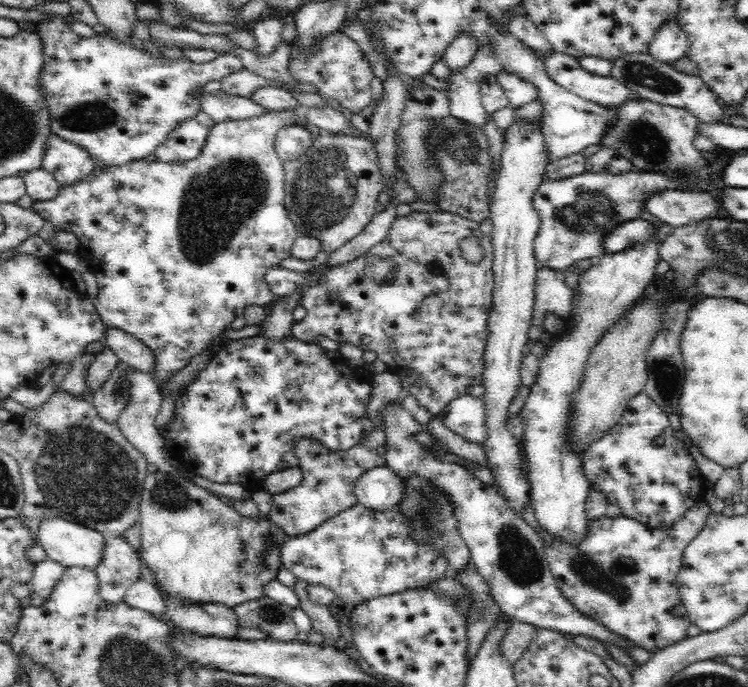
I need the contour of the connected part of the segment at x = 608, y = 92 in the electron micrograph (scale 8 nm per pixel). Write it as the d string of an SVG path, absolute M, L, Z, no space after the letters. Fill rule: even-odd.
M552 50L543 61L550 78L556 84L602 107L618 108L632 98L639 98L638 93L630 91L612 76L598 76L586 72L574 57Z

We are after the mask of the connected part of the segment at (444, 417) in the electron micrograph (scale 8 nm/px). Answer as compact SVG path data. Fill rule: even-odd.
M466 394L451 400L436 418L464 441L480 444L486 439L484 410L482 399Z

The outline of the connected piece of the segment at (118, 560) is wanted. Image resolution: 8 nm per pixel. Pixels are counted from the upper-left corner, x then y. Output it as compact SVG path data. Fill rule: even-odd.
M107 536L102 560L94 569L98 577L100 600L115 605L124 599L126 592L140 579L139 553L122 536Z

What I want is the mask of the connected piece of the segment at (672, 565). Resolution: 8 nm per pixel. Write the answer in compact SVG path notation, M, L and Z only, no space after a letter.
M702 500L689 508L684 518L674 522L669 529L649 529L639 521L623 515L604 516L589 521L589 531L581 538L579 545L559 541L543 529L545 553L558 589L577 611L652 654L684 640L691 621L688 620L686 607L682 604L676 587L677 572L685 548L704 528L710 512L708 503Z

